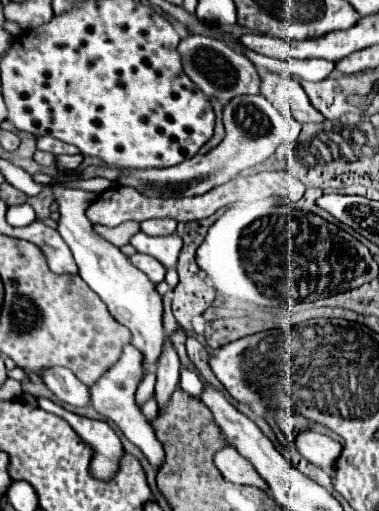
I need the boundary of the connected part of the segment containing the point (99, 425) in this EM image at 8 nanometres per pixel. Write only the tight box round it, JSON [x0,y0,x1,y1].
[39,399,125,481]

